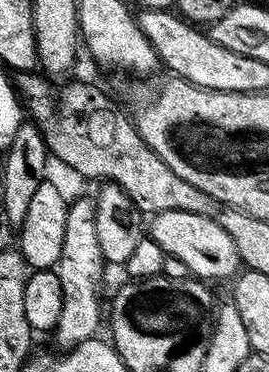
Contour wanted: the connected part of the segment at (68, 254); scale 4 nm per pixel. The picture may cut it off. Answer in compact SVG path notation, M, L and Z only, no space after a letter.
M92 198L73 199L67 213L67 225L63 233L63 253L55 268L59 277L59 285L63 285L63 313L59 313L59 321L55 328L55 336L68 349L83 341L94 338L98 334L97 326L103 323L103 303L101 307L101 274L107 270L105 259L99 249L99 236L95 234L95 203Z

